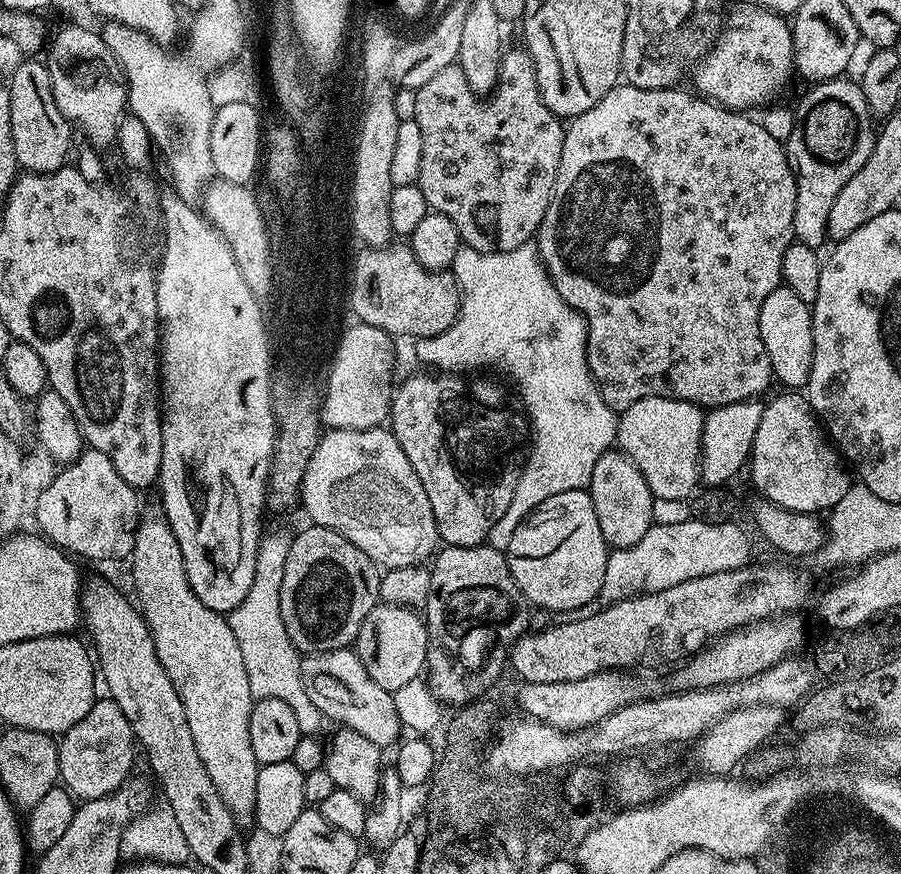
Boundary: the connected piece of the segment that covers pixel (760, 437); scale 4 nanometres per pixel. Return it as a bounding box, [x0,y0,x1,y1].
[750,390,849,513]

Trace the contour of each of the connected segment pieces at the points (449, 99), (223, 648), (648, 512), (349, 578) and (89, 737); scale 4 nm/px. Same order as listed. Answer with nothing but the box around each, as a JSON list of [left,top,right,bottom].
[[414,46,565,252],[131,515,259,821],[587,450,653,549],[281,527,382,653],[58,698,134,801]]

